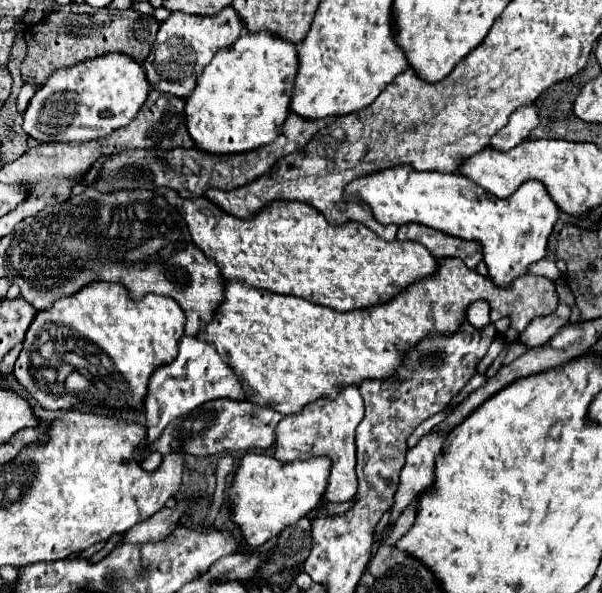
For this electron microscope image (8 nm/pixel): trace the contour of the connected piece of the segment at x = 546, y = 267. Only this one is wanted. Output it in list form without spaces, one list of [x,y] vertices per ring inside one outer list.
[[[542,259],[542,261],[534,263],[534,265],[532,265],[532,269],[530,269],[530,273],[532,273],[532,275],[548,277],[548,279],[552,279],[552,281],[560,279],[560,271],[558,271],[556,263],[554,263],[554,261],[550,261],[550,259]]]

